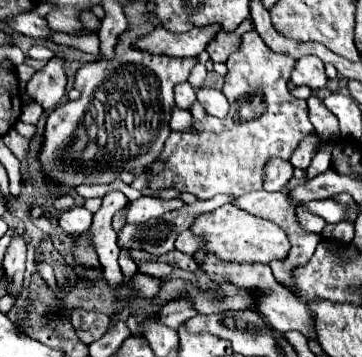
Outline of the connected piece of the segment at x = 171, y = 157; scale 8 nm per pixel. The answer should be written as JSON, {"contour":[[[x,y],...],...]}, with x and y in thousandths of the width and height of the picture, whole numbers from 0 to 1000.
{"contour":[[[707,87],[674,92],[669,126],[624,171],[630,210],[613,261],[635,283],[630,322],[613,339],[536,339],[541,373],[475,367],[442,434],[459,468],[420,496],[414,529],[481,524],[503,541],[536,541],[547,557],[580,557],[602,541],[663,552],[724,529],[729,457],[746,440],[801,445],[829,389],[867,367],[851,339],[851,289],[807,272],[790,249],[815,174],[790,148],[757,148]]]}

